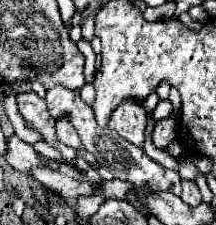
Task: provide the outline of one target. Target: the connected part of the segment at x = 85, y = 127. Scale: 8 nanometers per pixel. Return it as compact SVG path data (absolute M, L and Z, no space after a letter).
M50 88L46 90L46 104L48 104L48 112L54 120L64 118L64 114L68 116L68 120L72 122L72 126L76 128L84 148L96 158L96 162L100 166L104 166L106 170L110 170L114 174L114 178L120 180L128 180L134 184L134 190L142 196L148 196L150 192L160 192L160 190L168 190L172 194L180 194L182 186L180 186L180 176L172 170L166 170L164 166L152 162L142 148L122 140L114 130L110 130L108 126L102 128L98 126L98 122L94 120L94 110L82 102L80 92L78 90L70 90L70 88Z

